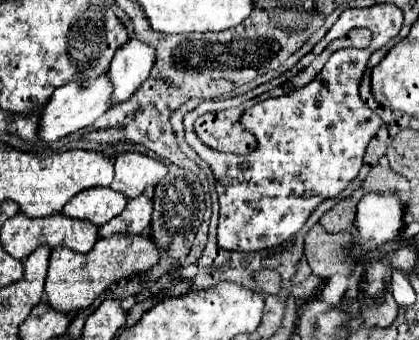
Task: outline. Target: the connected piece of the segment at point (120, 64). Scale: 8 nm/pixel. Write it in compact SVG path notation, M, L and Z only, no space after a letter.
M137 39L127 41L123 49L113 57L107 71L109 83L113 85L111 105L131 99L139 85L149 77L149 71L155 63L155 51L149 45L143 45Z

